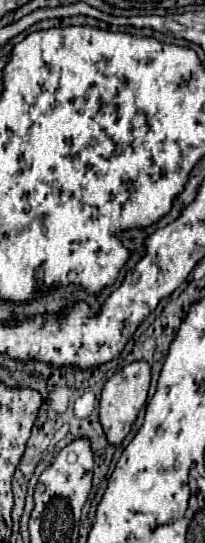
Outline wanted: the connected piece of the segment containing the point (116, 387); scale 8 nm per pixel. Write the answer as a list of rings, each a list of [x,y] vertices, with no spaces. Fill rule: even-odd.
[[[144,360],[128,364],[124,370],[114,374],[104,384],[102,396],[100,396],[100,424],[102,424],[110,444],[120,444],[128,436],[128,432],[132,430],[132,424],[138,418],[138,412],[146,404],[148,386],[150,386],[150,366]]]

